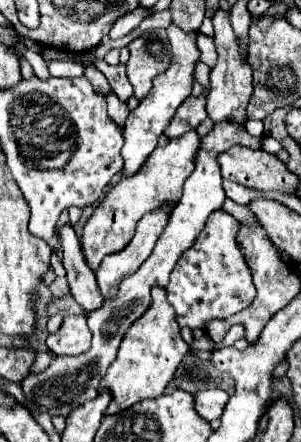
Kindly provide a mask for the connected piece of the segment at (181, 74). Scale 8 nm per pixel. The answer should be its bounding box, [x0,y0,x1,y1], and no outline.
[121,24,201,176]

